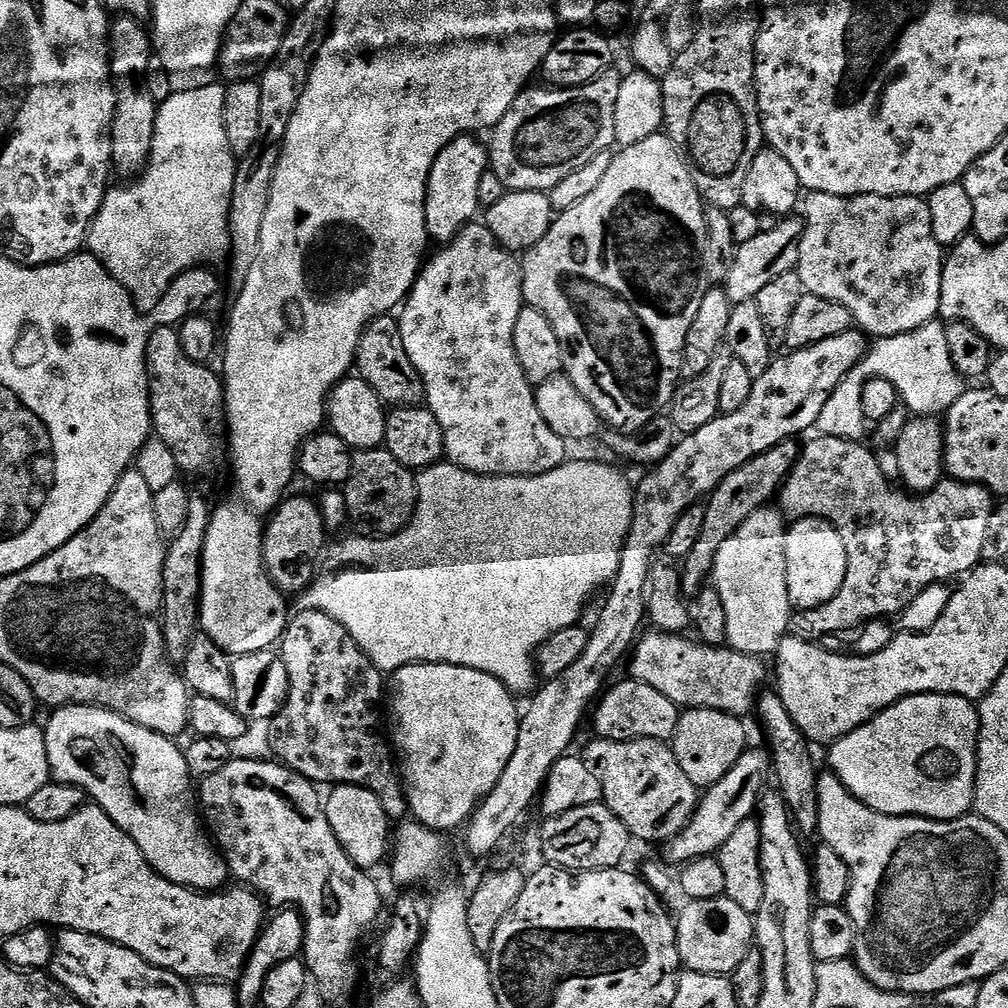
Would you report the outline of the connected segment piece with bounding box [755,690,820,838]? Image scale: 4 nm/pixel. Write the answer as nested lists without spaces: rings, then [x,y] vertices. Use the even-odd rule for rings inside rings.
[[[765,691],[756,702],[755,715],[760,716],[760,724],[764,727],[764,736],[768,739],[767,751],[774,761],[774,780],[780,783],[778,794],[786,802],[788,813],[801,837],[815,837],[818,832],[818,778],[820,772],[816,768],[816,760],[812,757],[813,745],[798,730],[794,718],[790,718],[790,710],[786,710],[786,702],[777,691]]]

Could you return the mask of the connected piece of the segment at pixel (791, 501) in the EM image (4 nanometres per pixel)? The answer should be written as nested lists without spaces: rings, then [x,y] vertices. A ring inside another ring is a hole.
[[[817,435],[815,439],[801,447],[798,462],[784,479],[784,487],[778,493],[778,508],[793,521],[813,516],[832,523],[848,546],[848,577],[841,592],[832,601],[803,613],[804,621],[799,628],[801,633],[820,638],[816,636],[848,632],[879,616],[896,616],[906,611],[927,588],[951,576],[963,577],[981,563],[986,526],[990,526],[990,514],[994,507],[993,493],[987,488],[981,484],[962,484],[959,480],[945,478],[932,492],[909,494],[888,483],[879,470],[877,453],[863,448],[863,443],[822,435]]]

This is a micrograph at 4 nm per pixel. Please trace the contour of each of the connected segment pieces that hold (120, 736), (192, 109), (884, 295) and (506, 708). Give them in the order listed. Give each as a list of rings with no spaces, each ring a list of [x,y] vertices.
[[[67,704],[64,708],[57,708],[51,713],[52,721],[46,724],[46,735],[48,738],[48,761],[50,762],[50,776],[55,783],[69,784],[78,786],[89,797],[94,799],[95,807],[102,809],[118,827],[130,838],[134,838],[136,845],[142,850],[142,854],[150,862],[150,866],[158,875],[166,877],[171,884],[182,884],[186,888],[195,888],[197,892],[215,892],[223,889],[229,883],[230,873],[228,863],[217,845],[214,843],[211,835],[206,831],[202,823],[201,813],[198,811],[198,804],[195,799],[188,800],[188,795],[194,792],[194,777],[188,773],[186,758],[181,745],[175,739],[158,734],[154,730],[146,730],[126,718],[122,718],[116,712],[111,712],[105,708],[94,708],[90,704]]]
[[[214,82],[210,86],[202,86],[202,90],[186,90],[185,92],[173,92],[172,96],[163,101],[156,109],[156,125],[154,126],[154,146],[148,159],[148,165],[140,173],[135,182],[128,182],[125,188],[109,187],[99,214],[88,231],[86,248],[91,255],[96,256],[104,264],[104,269],[113,276],[118,283],[132,295],[136,308],[141,314],[147,314],[162,302],[162,296],[166,290],[184,272],[191,268],[201,266],[216,266],[216,263],[227,261],[232,247],[230,246],[230,204],[234,194],[234,178],[238,167],[238,158],[230,150],[230,142],[226,142],[226,122],[224,111],[226,110],[226,88],[223,83]]]
[[[808,192],[802,200],[802,219],[804,233],[800,243],[800,257],[796,263],[801,289],[807,295],[826,298],[830,302],[838,302],[838,306],[846,306],[850,310],[853,325],[863,332],[865,337],[885,340],[898,334],[906,334],[910,330],[918,330],[931,320],[940,316],[940,299],[942,298],[942,274],[944,273],[945,249],[934,238],[934,226],[930,226],[930,210],[927,199],[919,196],[835,196],[821,192]]]
[[[411,664],[402,666],[390,676],[390,743],[395,755],[402,761],[402,780],[406,785],[408,807],[415,823],[424,824],[434,832],[448,834],[451,828],[467,825],[473,812],[487,798],[490,790],[498,786],[498,778],[502,778],[502,770],[506,770],[506,762],[510,762],[510,754],[514,754],[514,746],[518,746],[518,730],[520,729],[521,709],[516,709],[517,697],[509,692],[507,686],[498,682],[490,674],[482,674],[482,670],[474,670],[466,666],[450,666],[449,664]]]

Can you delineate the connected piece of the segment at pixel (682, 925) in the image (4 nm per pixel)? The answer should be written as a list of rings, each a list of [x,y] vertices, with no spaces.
[[[722,895],[713,900],[693,900],[685,903],[680,917],[675,917],[676,945],[680,963],[689,972],[731,977],[732,972],[754,948],[754,916],[742,910],[738,902]]]

